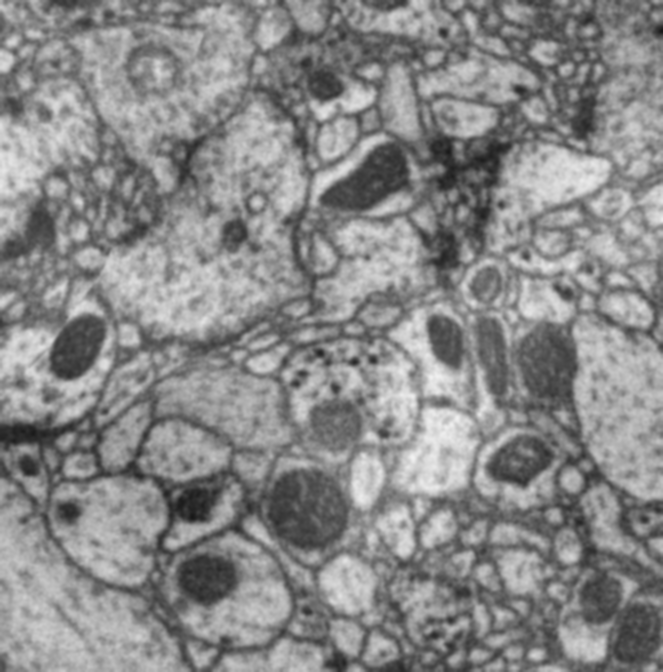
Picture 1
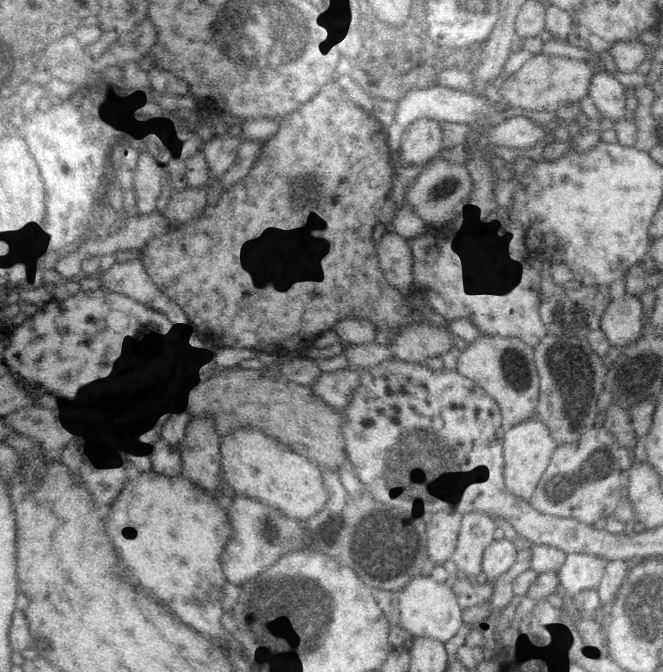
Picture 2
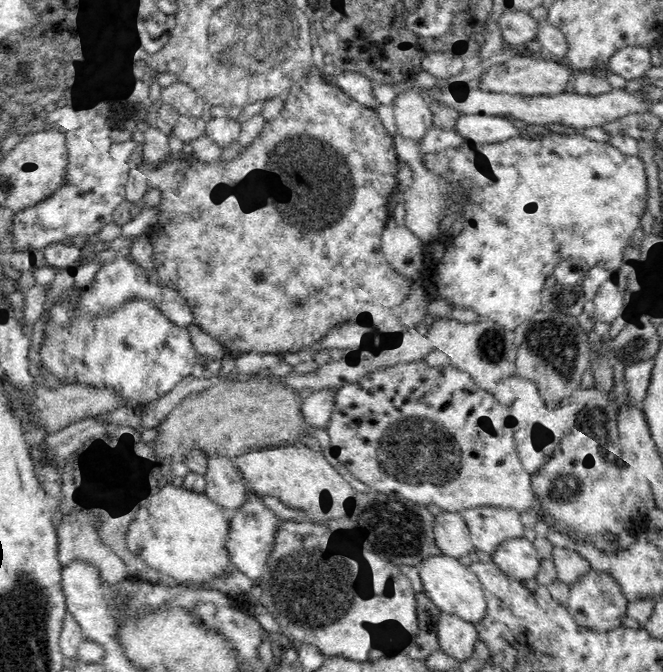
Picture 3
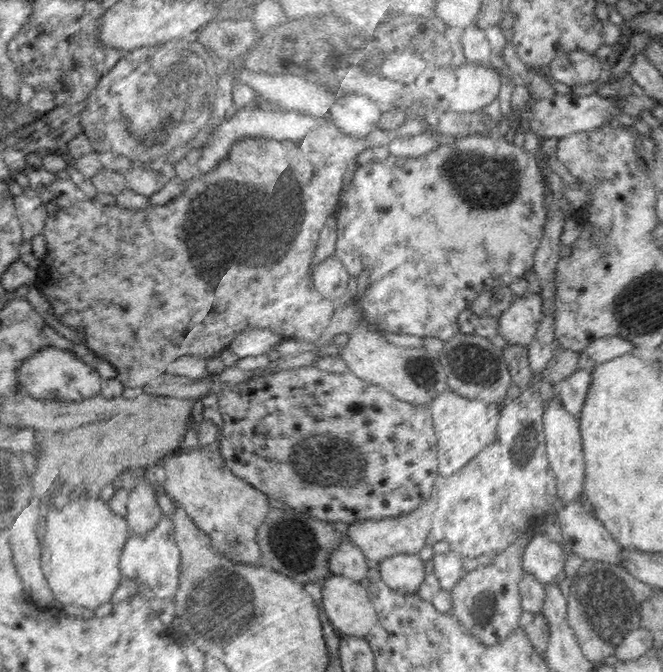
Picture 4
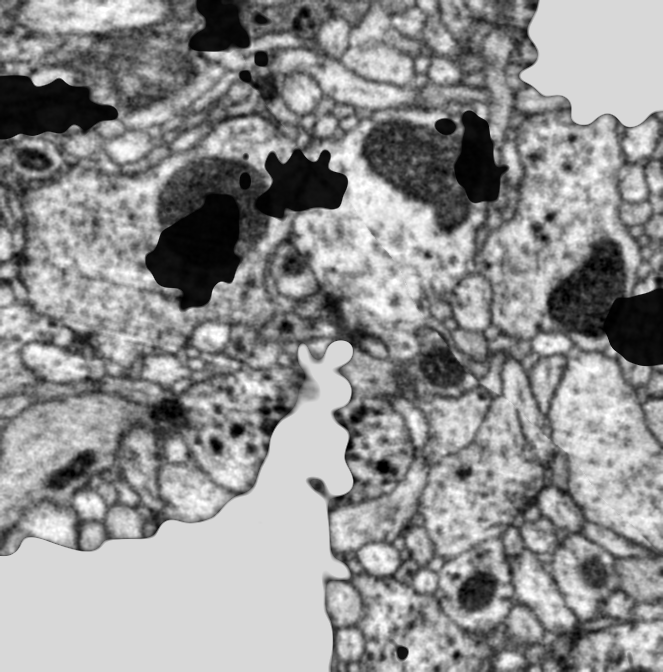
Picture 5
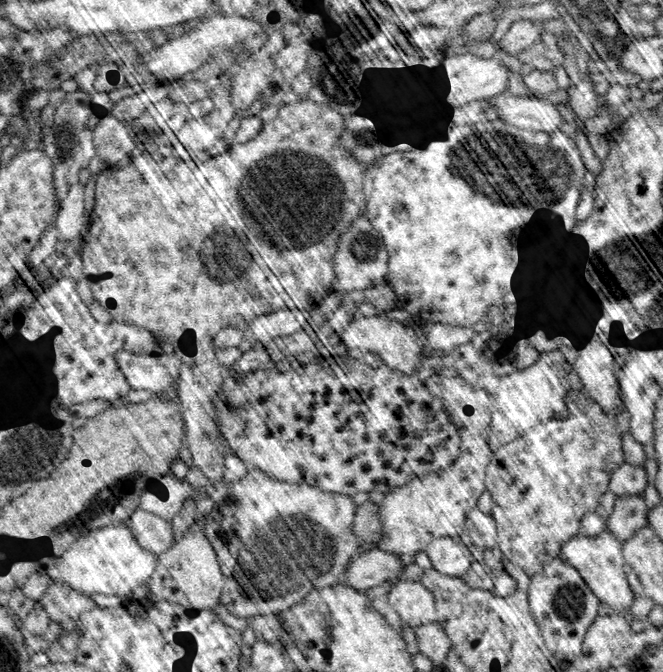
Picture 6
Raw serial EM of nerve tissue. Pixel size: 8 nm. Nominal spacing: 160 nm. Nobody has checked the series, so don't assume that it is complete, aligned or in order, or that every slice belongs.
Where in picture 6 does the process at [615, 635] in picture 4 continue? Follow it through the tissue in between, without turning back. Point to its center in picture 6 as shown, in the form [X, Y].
[654, 562]

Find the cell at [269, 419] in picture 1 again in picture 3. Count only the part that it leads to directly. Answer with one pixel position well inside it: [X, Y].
[228, 418]

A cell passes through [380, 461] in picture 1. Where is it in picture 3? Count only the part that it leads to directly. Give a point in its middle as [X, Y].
[453, 538]

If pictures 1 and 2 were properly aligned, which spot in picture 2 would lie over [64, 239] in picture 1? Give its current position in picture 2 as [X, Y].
[145, 211]

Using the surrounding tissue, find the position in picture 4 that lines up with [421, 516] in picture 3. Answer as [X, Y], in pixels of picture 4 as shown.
[328, 532]

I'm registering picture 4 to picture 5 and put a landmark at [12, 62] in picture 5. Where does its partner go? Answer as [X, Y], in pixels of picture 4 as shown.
[39, 93]

